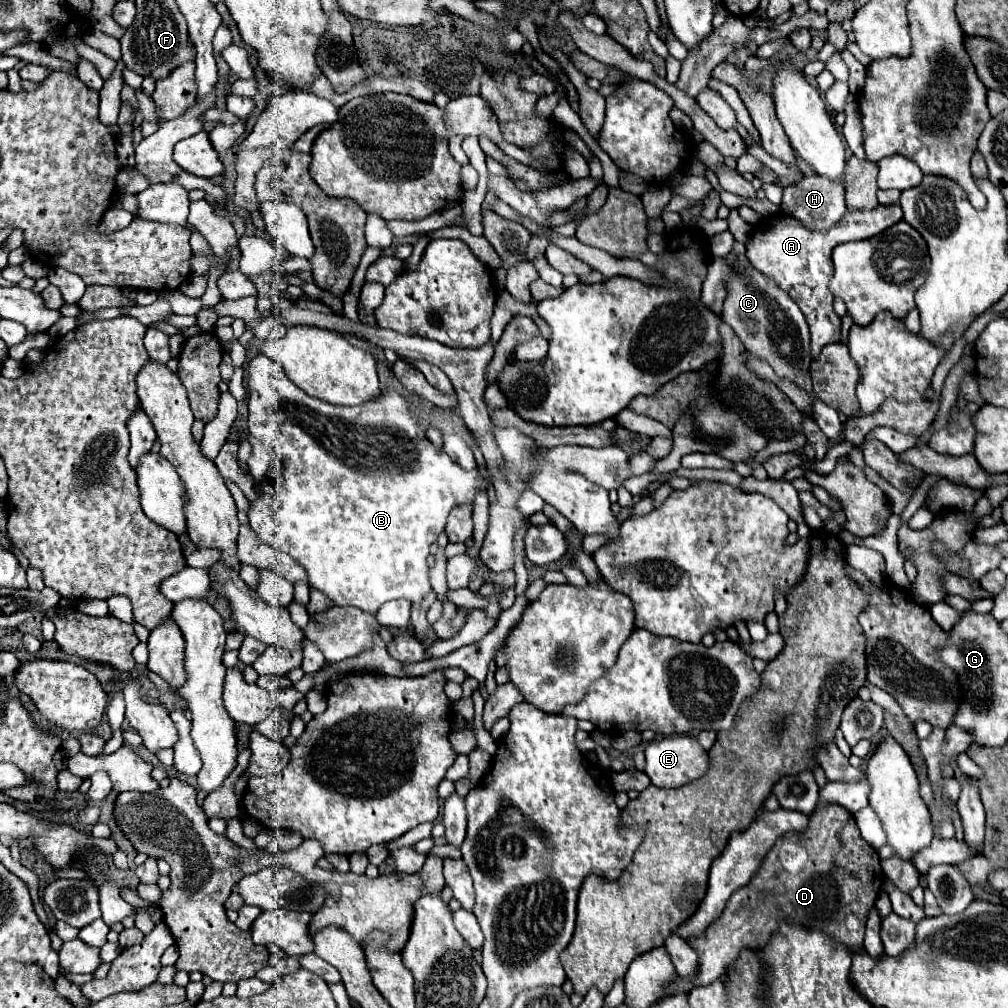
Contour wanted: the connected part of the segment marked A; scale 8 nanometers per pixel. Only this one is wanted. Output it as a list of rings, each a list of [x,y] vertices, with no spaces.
[[[879,205],[871,211],[865,211],[865,209],[845,211],[845,215],[839,219],[835,227],[823,229],[823,231],[805,229],[801,221],[795,221],[795,217],[787,213],[769,215],[753,229],[745,245],[747,259],[757,271],[777,281],[777,285],[785,293],[789,293],[789,297],[805,313],[809,321],[809,329],[811,329],[811,359],[817,359],[825,345],[837,343],[839,331],[841,331],[841,319],[833,311],[833,295],[827,289],[833,277],[833,261],[831,261],[833,247],[845,241],[859,241],[859,239],[875,237],[883,233],[887,227],[899,223],[901,219],[903,219],[903,211],[899,205],[887,205],[887,207]]]

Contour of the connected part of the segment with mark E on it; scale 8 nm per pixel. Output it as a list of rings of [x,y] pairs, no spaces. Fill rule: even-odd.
[[[669,735],[653,739],[645,745],[645,773],[655,787],[683,787],[707,771],[707,751],[689,735]]]

